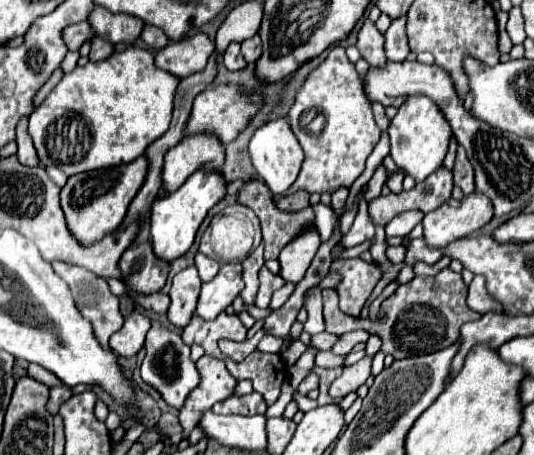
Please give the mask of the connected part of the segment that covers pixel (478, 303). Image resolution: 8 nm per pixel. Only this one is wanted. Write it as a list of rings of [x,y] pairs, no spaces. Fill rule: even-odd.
[[[475,275],[473,282],[469,284],[467,306],[471,310],[477,310],[477,312],[481,312],[481,308],[483,308],[483,312],[489,312],[491,310],[491,308],[485,308],[485,304],[483,304],[483,284],[485,284],[485,278],[481,275]]]

